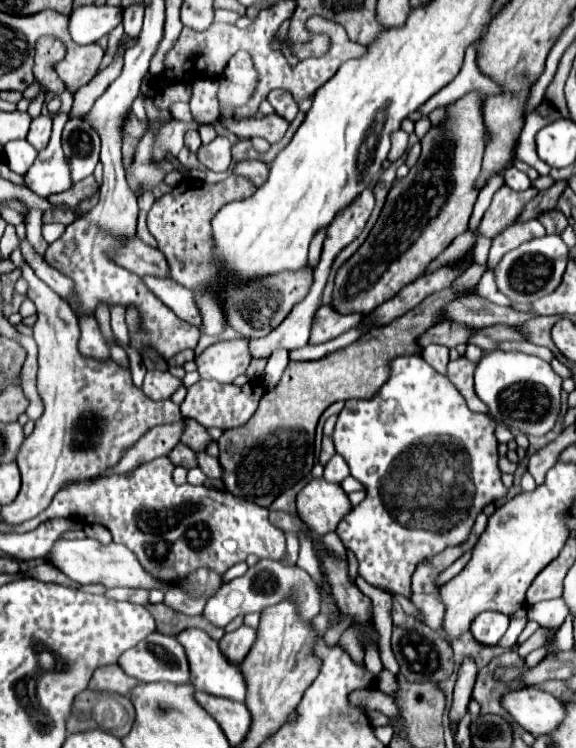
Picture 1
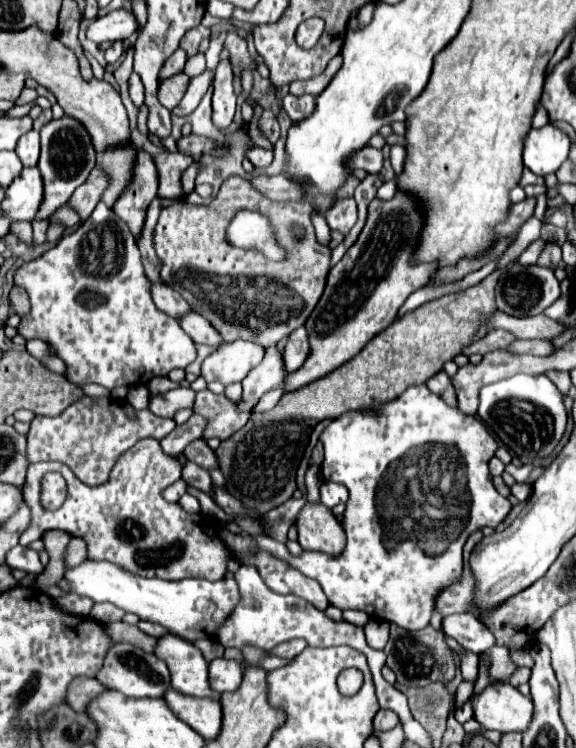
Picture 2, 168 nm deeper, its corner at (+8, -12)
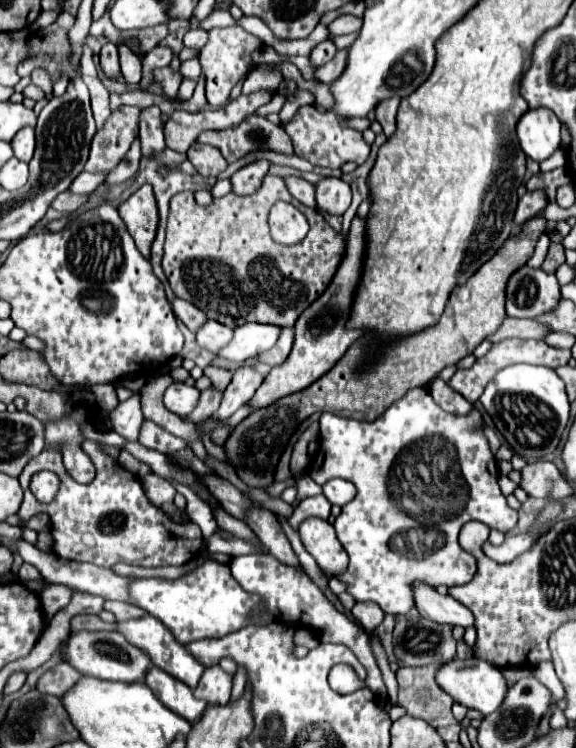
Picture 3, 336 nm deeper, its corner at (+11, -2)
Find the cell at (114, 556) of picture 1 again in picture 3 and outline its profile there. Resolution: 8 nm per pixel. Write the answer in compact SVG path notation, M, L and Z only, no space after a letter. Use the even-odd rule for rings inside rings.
M205 560L199 568L177 580L135 578L131 584L131 598L139 608L159 618L181 644L203 638L221 638L249 624L265 626L273 622L269 612L253 616L253 610L257 610L261 598L241 590L239 582L231 576L229 566L217 560Z

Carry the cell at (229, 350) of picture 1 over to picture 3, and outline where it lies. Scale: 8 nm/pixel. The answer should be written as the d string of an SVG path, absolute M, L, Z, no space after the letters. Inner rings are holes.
M249 322L241 328L235 328L233 342L225 350L221 350L219 356L241 362L249 356L255 356L255 354L261 354L261 352L273 348L279 340L279 334L281 334L279 326Z

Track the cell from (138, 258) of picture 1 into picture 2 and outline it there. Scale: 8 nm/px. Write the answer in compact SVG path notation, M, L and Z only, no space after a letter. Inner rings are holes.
M162 280L152 282L152 300L156 304L158 310L170 314L170 316L180 316L180 312L188 312L190 306L188 302L180 296L180 292L172 292L172 288L168 288L168 284L164 284Z

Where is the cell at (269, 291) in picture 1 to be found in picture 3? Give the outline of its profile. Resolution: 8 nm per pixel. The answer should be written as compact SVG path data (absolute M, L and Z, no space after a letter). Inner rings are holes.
M267 174L255 194L237 196L231 192L207 208L195 202L193 192L173 196L163 270L177 298L195 304L211 320L229 328L243 326L245 322L291 328L301 312L327 290L341 264L345 246L347 234L335 232L319 210L295 200L285 188L283 178ZM277 200L289 200L307 216L311 230L303 242L283 246L271 240L267 216Z

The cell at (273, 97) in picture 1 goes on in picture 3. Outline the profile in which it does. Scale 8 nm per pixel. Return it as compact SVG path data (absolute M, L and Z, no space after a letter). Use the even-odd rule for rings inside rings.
M249 116L239 126L227 130L203 132L197 140L219 148L227 162L235 162L253 150L273 150L287 156L293 154L293 144L287 132L261 116Z

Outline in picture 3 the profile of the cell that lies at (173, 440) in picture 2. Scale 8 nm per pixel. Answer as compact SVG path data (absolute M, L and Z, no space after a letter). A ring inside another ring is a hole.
M215 388L203 390L197 408L189 414L189 420L191 420L191 422L203 422L203 420L207 420L207 418L217 410L221 398L223 398L223 392L215 390Z

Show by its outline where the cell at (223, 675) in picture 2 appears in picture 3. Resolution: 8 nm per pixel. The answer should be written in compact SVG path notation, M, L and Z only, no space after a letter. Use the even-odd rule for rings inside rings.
M211 666L203 672L199 686L195 688L195 698L205 700L207 704L227 704L231 694L231 676L219 666Z

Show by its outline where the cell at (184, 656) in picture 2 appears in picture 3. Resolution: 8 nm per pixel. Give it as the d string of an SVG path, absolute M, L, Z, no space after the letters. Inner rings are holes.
M145 614L143 618L137 618L137 620L117 622L117 624L115 624L115 630L117 630L119 634L123 634L129 642L133 642L133 646L137 646L139 650L143 650L157 668L161 668L161 670L165 670L167 674L171 674L173 678L185 682L189 688L195 688L195 686L197 686L197 682L199 682L199 678L201 678L201 674L203 674L205 668L185 650L183 644L179 644L179 642L173 638L173 634L165 628L163 622L159 622L159 620L153 618L151 614Z

